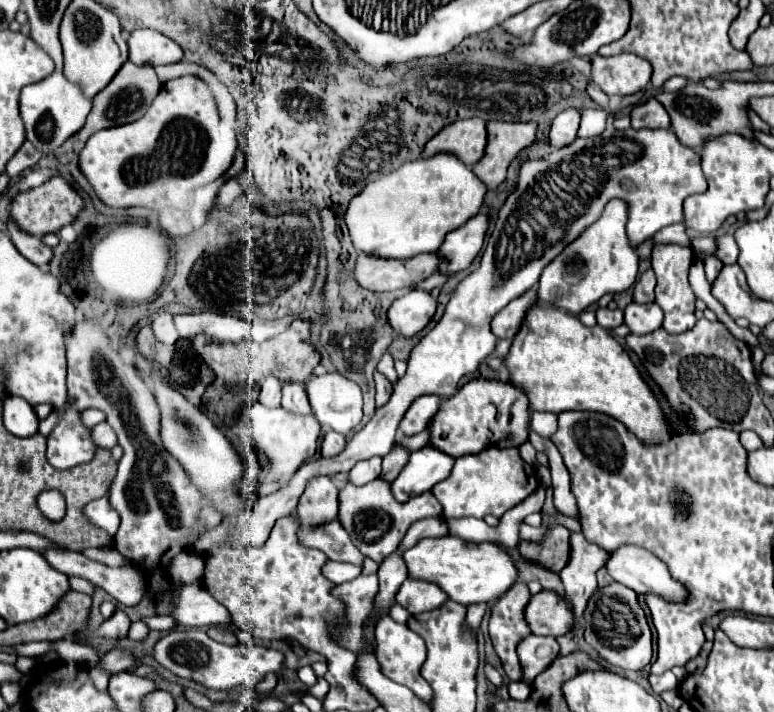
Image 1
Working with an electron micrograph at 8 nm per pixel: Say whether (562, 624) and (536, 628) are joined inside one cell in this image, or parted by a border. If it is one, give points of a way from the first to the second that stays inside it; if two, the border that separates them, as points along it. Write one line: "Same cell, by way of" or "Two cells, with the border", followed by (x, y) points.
Same cell, by way of (539, 621)

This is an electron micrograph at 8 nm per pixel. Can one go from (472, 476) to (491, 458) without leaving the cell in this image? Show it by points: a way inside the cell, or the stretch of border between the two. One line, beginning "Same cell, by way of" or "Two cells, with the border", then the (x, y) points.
Same cell, by way of (480, 483)

